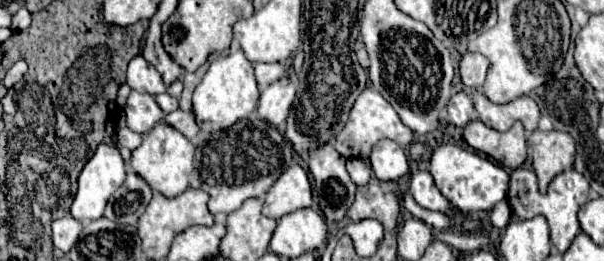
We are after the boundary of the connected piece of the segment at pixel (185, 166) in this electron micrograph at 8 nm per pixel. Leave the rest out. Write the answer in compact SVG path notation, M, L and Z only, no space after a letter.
M158 123L144 137L142 145L134 149L130 167L138 171L138 175L142 175L154 191L162 191L162 195L176 197L182 191L186 191L186 187L190 187L190 175L194 171L194 145L186 139L186 135L182 135L172 125Z

